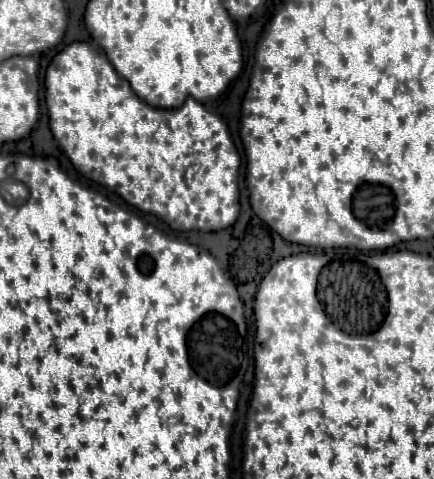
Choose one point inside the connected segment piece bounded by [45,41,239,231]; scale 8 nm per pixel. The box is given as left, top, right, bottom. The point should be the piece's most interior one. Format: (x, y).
(180, 164)

